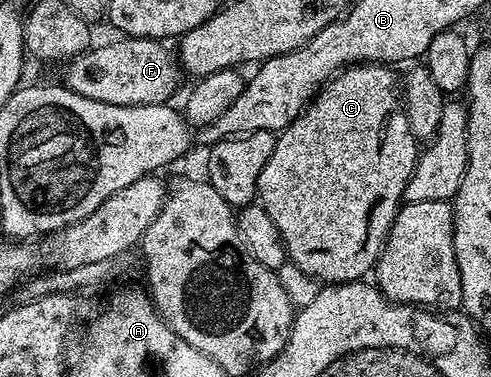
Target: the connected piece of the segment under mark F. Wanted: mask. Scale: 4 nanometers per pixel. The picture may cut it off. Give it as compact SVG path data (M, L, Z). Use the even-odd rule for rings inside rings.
M119 36L116 39L108 46L96 45L95 55L84 52L66 63L67 89L98 102L118 106L157 104L162 107L170 103L181 75L178 53L158 38Z

